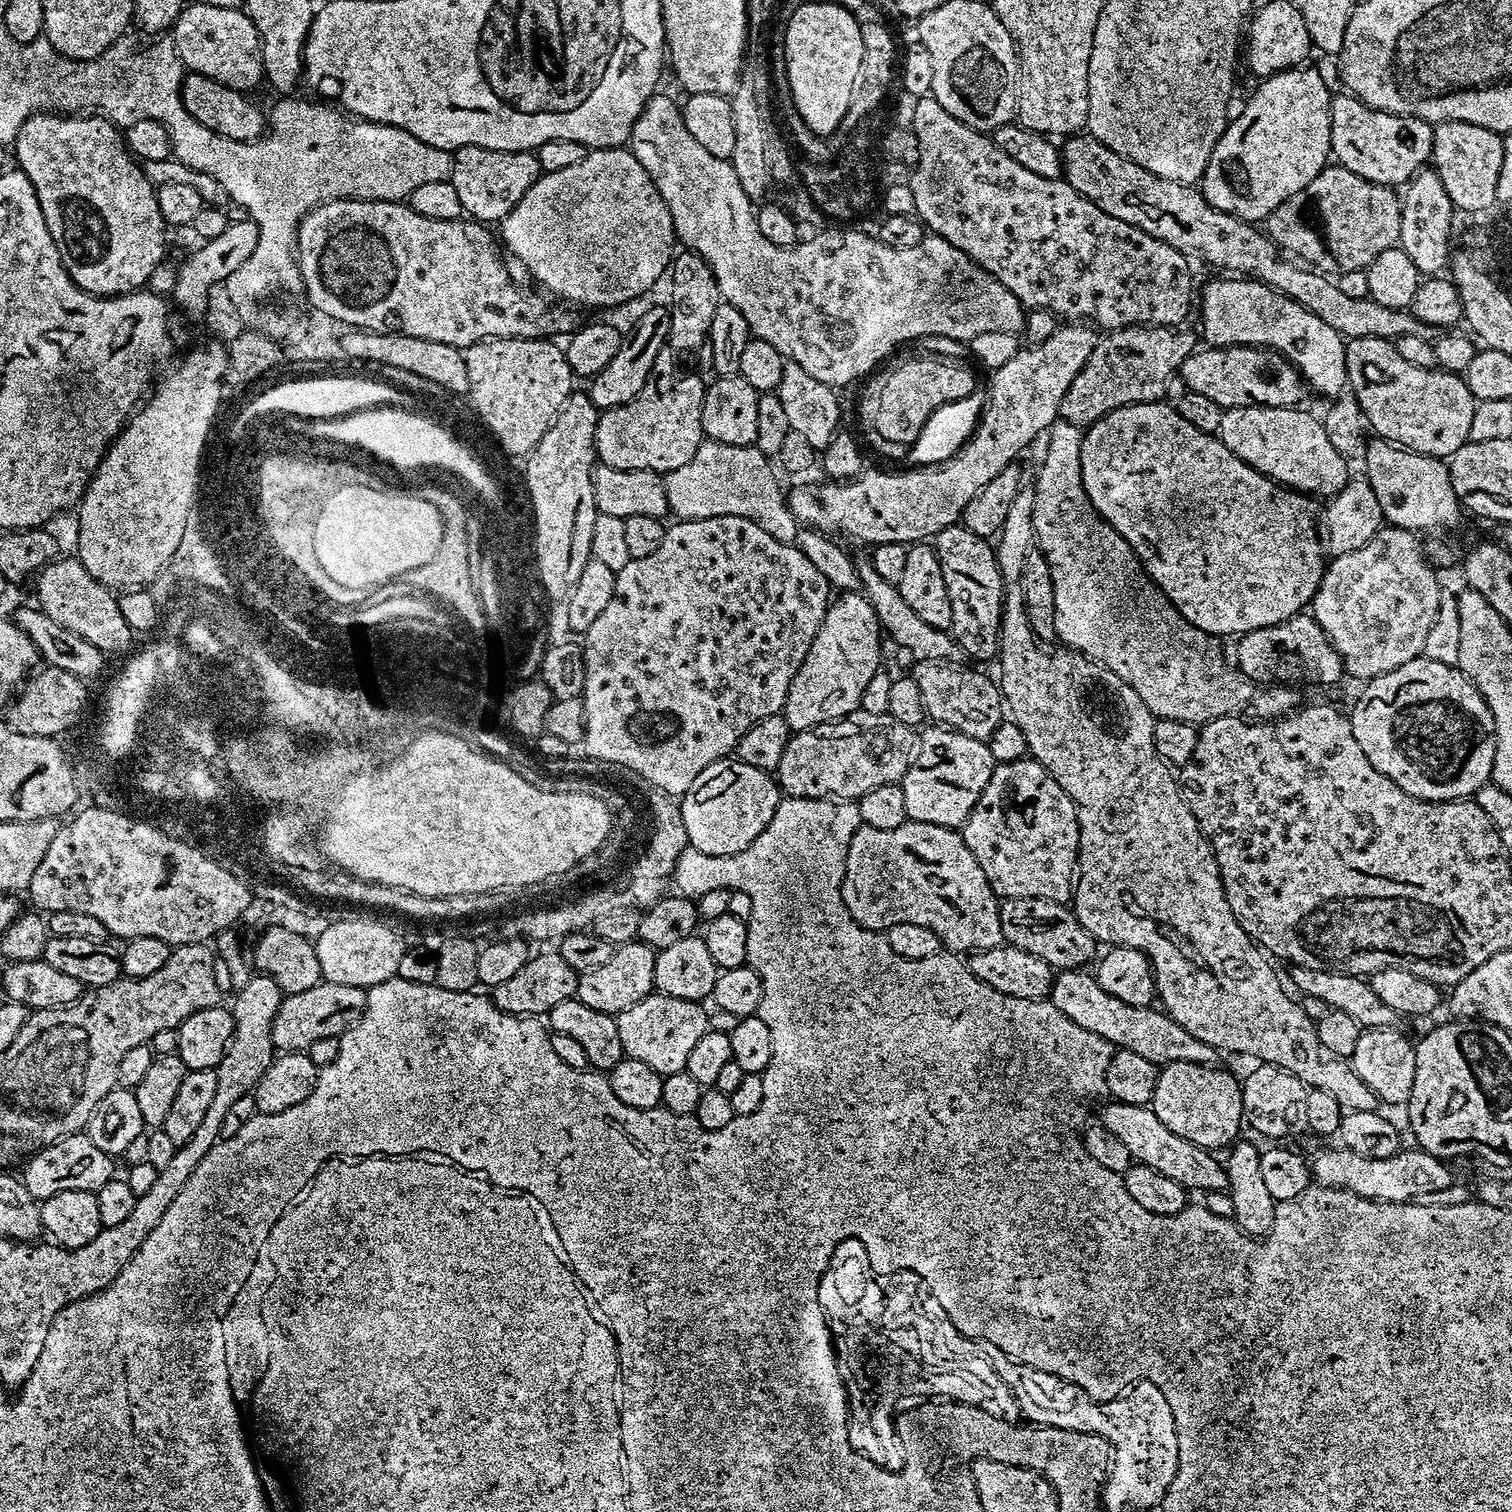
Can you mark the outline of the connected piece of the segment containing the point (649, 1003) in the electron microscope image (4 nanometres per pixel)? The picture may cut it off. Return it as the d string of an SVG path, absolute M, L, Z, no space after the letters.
M653 994L642 998L642 1002L634 1002L634 1006L615 1013L624 1056L644 1062L650 1066L650 1070L660 1073L662 1077L684 1071L690 1050L694 1050L694 1045L698 1043L698 1038L702 1038L702 1034L710 1031L709 1013L704 1007L703 1003L694 1000Z

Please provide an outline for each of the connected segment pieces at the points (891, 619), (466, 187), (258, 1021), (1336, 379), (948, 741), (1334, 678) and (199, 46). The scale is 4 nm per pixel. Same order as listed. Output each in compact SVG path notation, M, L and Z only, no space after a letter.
M867 555L856 556L854 560L856 573L860 576L860 588L863 595L872 604L872 609L876 612L876 618L880 622L880 627L900 648L905 648L913 657L913 661L939 661L952 662L958 655L958 647L952 637L943 628L930 626L928 622L922 622L910 606L906 606L906 598L902 598L899 587L890 582L885 582L874 570L871 559Z
M462 146L452 152L452 185L458 193L458 199L462 201L465 213L477 222L504 221L541 175L538 158L532 150L511 152L482 146Z
M254 974L235 995L236 1001L230 1004L234 1034L222 1062L214 1070L218 1078L218 1087L214 1094L216 1100L237 1101L243 1095L252 1094L262 1074L265 1074L274 1059L272 1027L282 999L281 989L269 976Z
M1228 278L1232 280L1212 280L1204 288L1204 301L1199 301L1198 312L1200 308L1200 316L1204 319L1204 336L1202 332L1202 340L1205 345L1214 348L1229 348L1231 344L1255 344L1257 346L1263 346L1265 348L1273 348L1276 352L1280 352L1282 355L1288 357L1288 360L1292 364L1299 368L1301 375L1309 385L1312 384L1321 392L1324 396L1329 398L1335 398L1341 395L1342 389L1345 387L1348 371L1346 370L1346 362L1344 361L1344 345L1346 343L1345 337L1341 336L1339 332L1336 332L1330 326L1326 326L1326 322L1322 322L1322 318L1318 318L1318 314L1310 314L1310 310L1306 310L1298 302L1294 302L1288 296L1283 296L1282 293L1277 292L1274 288L1269 288L1268 285L1264 284L1261 280L1255 278Z
M928 726L914 744L914 755L900 789L906 794L909 820L959 829L978 802L994 767L987 743L943 726Z
M1301 614L1291 616L1281 624L1266 626L1262 630L1243 633L1239 637L1240 645L1236 648L1235 663L1238 665L1244 677L1251 680L1256 686L1301 686L1300 684L1336 684L1340 679L1345 679L1344 663L1340 661L1338 650L1330 642L1330 638L1318 626L1311 615Z
M189 3L180 11L180 17L172 25L170 38L176 43L180 60L188 72L214 78L214 82L222 82L243 93L264 80L260 35L248 13L239 8Z

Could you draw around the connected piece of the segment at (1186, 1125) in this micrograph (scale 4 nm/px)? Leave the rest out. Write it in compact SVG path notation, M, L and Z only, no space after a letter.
M1196 1063L1167 1064L1159 1071L1150 1103L1166 1128L1208 1151L1229 1147L1239 1137L1240 1124L1242 1128L1244 1122L1241 1083L1230 1073L1218 1069L1213 1065Z

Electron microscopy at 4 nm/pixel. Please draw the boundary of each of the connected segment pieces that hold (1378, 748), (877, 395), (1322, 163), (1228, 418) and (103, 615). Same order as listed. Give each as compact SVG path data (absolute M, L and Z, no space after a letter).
M1423 654L1416 659L1398 666L1398 670L1390 670L1386 674L1376 676L1363 685L1360 697L1356 700L1356 705L1350 711L1354 738L1358 738L1358 746L1362 746L1362 754L1374 765L1390 782L1402 786L1406 794L1416 796L1419 800L1466 800L1475 797L1476 791L1489 783L1492 779L1492 767L1494 766L1494 746L1496 745L1496 731L1492 725L1492 715L1487 705L1484 704L1480 693L1473 687L1471 681L1463 675L1456 666L1446 662L1428 660Z
M940 358L926 359L930 360L908 360L881 376L873 375L867 381L869 384L865 386L864 397L860 400L860 420L866 427L872 428L868 429L871 435L901 446L911 446L926 425L926 420L939 407L977 391L975 374L963 368L962 363L945 362Z
M1293 66L1285 68L1283 72L1275 72L1272 76L1263 77L1259 81L1260 84L1252 92L1252 97L1244 104L1244 109L1240 113L1233 115L1229 119L1228 125L1224 127L1224 133L1218 138L1218 142L1212 147L1210 158L1204 167L1204 174L1198 181L1198 191L1204 195L1206 202L1210 202L1210 206L1214 206L1223 212L1229 212L1231 216L1237 216L1239 220L1247 220L1249 222L1267 221L1268 215L1278 206L1282 206L1282 202L1286 202L1286 198L1290 198L1294 194L1298 194L1298 190L1302 190L1306 186L1310 186L1310 182L1314 182L1314 178L1329 163L1330 153L1332 151L1332 143L1330 142L1330 106L1332 105L1333 93L1328 92L1328 84L1324 81L1324 76L1316 68L1308 68L1309 66Z
M1300 406L1229 408L1222 414L1218 435L1227 448L1238 454L1238 458L1285 488L1313 497L1332 498L1350 479L1349 461L1336 449L1334 442L1330 442L1323 423L1302 409Z
M57 558L52 563L45 564L35 577L37 600L35 603L40 611L54 618L54 622L66 626L66 630L82 634L86 642L94 642L94 646L98 646L98 650L102 650L105 654L131 653L134 648L134 644L132 647L133 621L126 615L117 593L104 581L95 580L79 558L64 559Z

